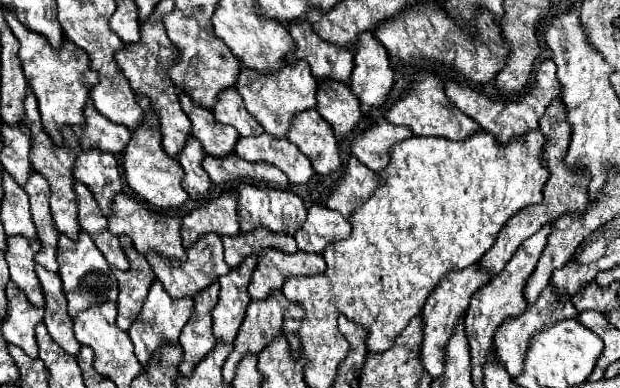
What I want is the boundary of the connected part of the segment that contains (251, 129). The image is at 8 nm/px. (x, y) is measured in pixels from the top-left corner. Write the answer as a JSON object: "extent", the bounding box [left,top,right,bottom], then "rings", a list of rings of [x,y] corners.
{"extent":[213,89,263,137],"rings":[[[227,89],[227,93],[223,93],[223,97],[219,97],[219,105],[215,105],[213,115],[219,123],[233,125],[241,137],[263,133],[263,127],[259,125],[259,121],[255,121],[255,117],[251,117],[251,113],[247,113],[237,89]]]}

